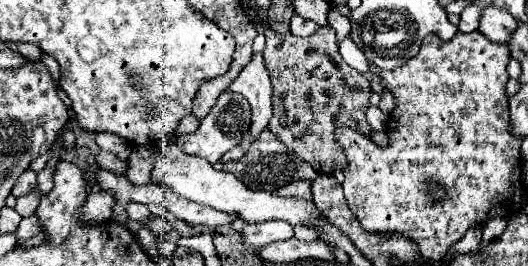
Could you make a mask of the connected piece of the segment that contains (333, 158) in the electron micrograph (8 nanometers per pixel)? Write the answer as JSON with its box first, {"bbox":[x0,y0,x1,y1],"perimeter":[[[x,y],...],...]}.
{"bbox":[264,26,370,174],"perimeter":[[[332,26],[318,28],[310,38],[266,32],[264,60],[272,80],[272,118],[268,130],[276,134],[290,152],[306,160],[320,174],[334,174],[348,166],[344,148],[336,142],[336,128],[352,128],[370,136],[366,120],[370,106],[370,82],[350,68],[336,46]]]}

